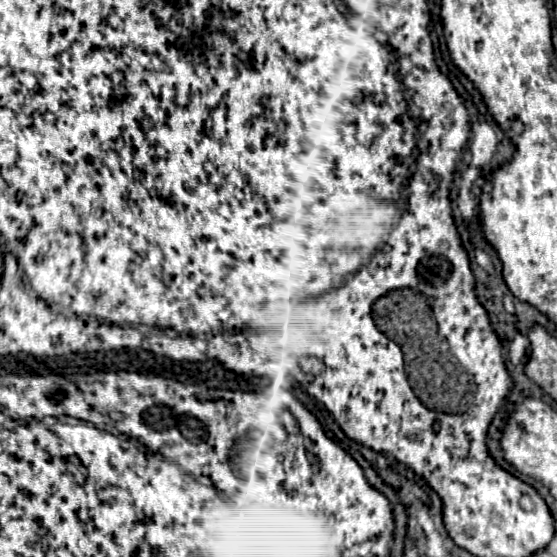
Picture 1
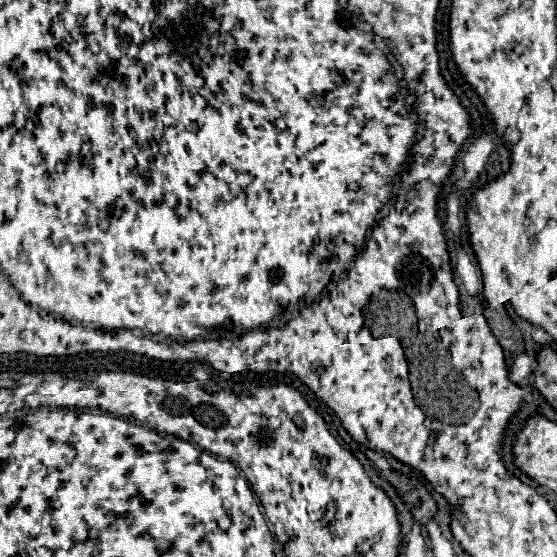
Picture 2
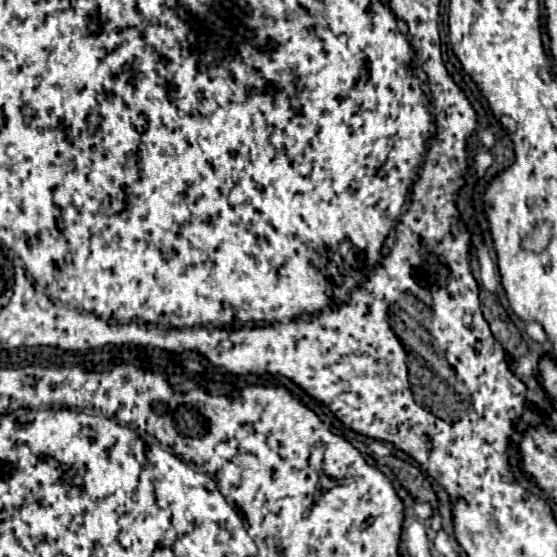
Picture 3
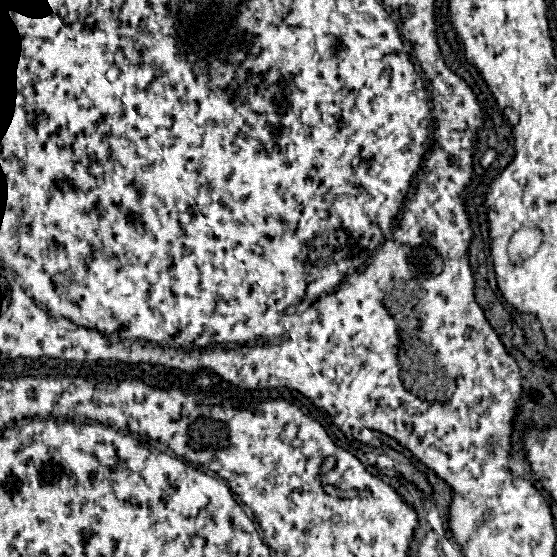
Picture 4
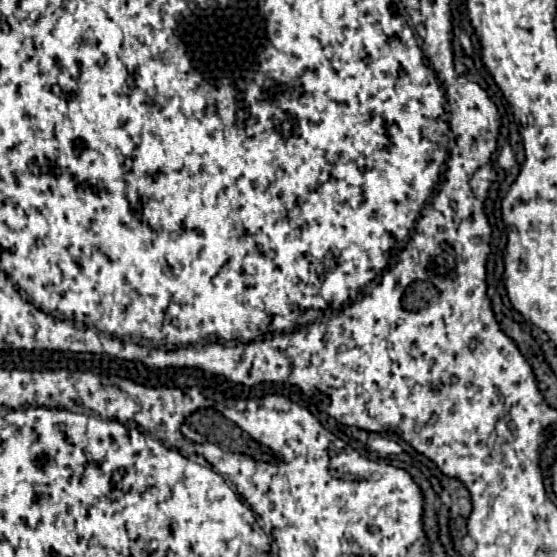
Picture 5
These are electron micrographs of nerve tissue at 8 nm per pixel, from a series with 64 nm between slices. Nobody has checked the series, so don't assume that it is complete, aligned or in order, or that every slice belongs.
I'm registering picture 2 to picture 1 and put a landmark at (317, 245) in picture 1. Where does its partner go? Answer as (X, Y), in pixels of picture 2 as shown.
(305, 238)

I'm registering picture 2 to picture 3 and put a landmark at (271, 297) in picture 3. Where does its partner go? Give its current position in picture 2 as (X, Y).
(268, 303)

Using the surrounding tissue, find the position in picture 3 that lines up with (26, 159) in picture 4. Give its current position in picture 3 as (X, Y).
(23, 142)

